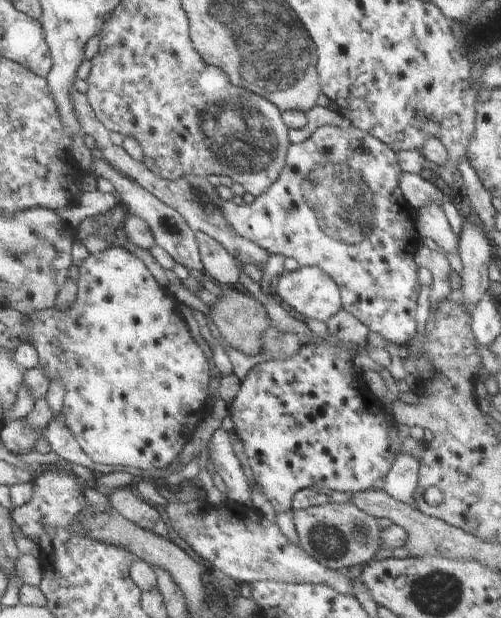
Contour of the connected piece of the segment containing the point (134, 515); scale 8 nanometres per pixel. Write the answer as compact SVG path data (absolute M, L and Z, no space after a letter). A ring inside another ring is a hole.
M132 485L115 489L109 495L112 506L136 525L152 530L152 527L160 521L160 513L156 511L154 504L138 499L132 490Z

